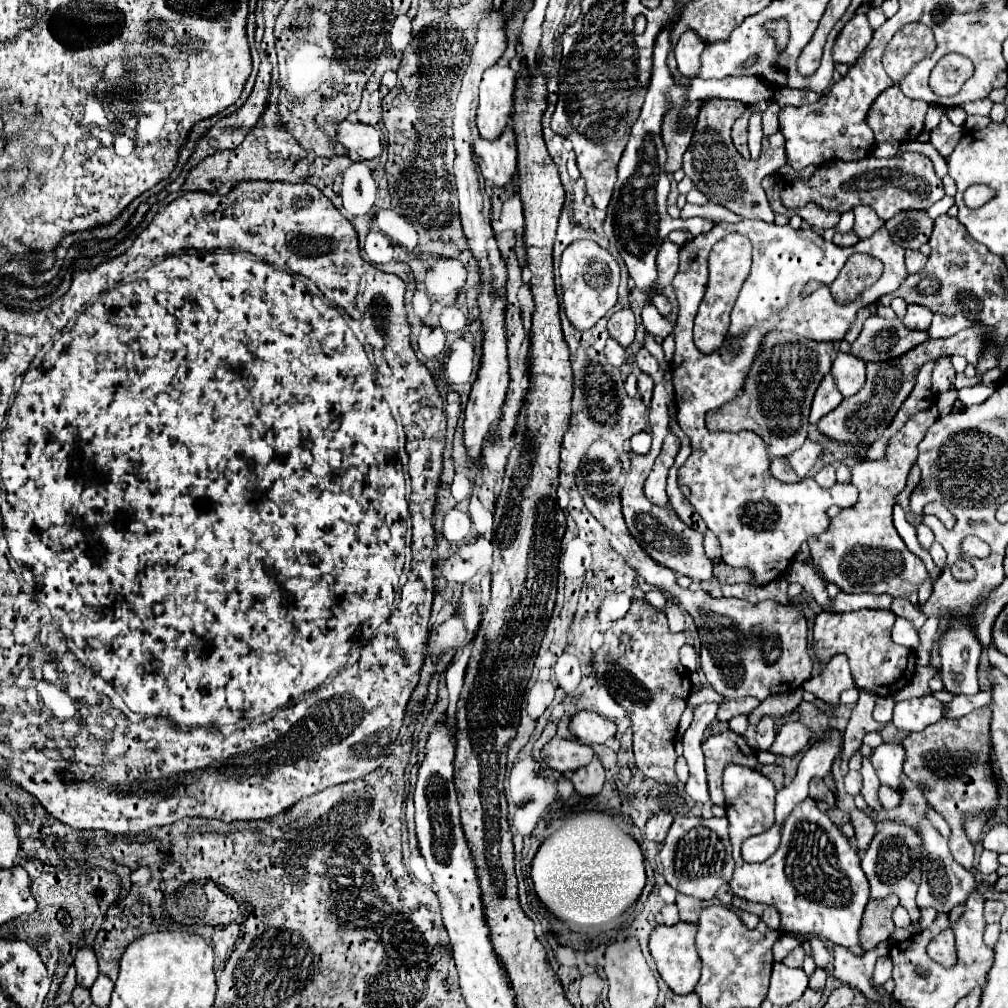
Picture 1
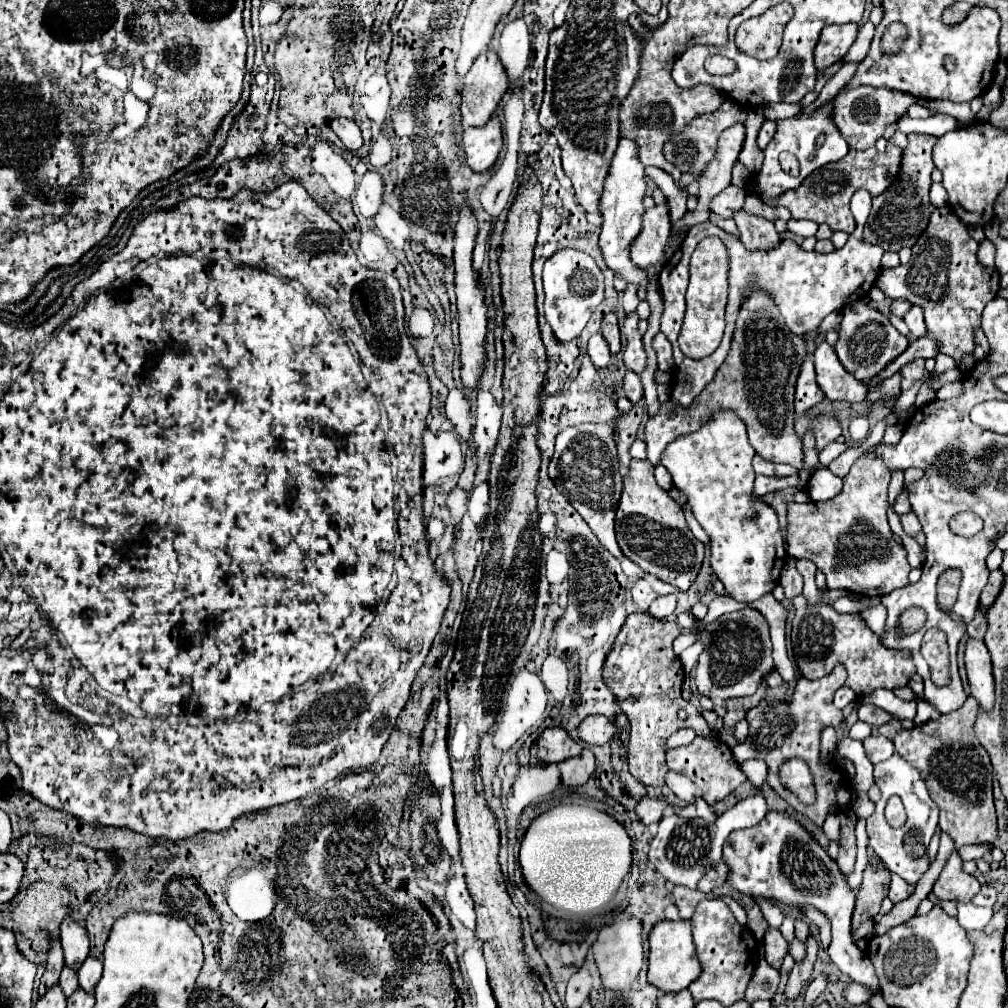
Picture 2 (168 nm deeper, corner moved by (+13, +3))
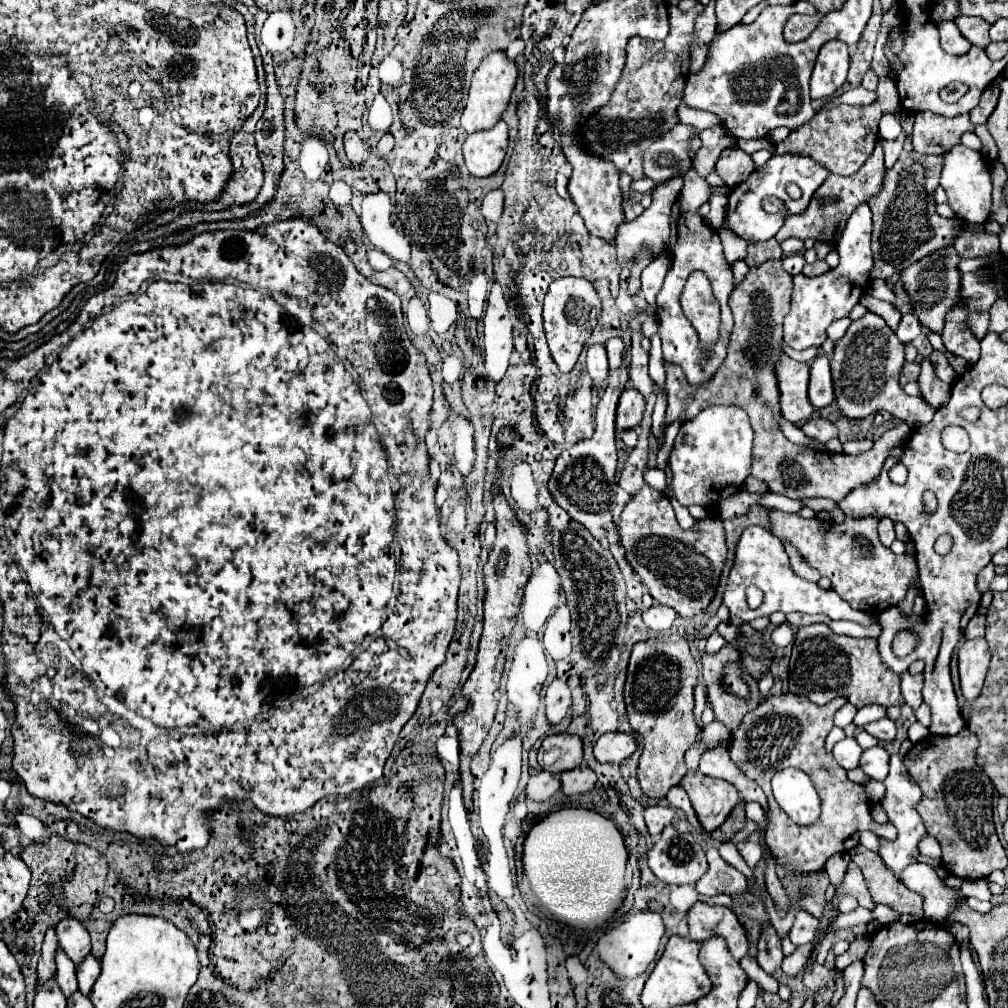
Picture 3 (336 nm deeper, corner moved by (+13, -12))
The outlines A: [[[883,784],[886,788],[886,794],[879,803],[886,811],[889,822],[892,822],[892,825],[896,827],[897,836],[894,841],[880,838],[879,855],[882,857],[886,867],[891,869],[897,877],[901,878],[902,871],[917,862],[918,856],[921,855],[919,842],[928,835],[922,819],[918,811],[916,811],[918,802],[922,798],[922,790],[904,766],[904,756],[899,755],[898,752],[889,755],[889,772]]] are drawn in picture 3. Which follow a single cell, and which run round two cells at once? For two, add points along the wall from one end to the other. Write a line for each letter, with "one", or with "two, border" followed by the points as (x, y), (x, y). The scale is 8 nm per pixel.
A: one

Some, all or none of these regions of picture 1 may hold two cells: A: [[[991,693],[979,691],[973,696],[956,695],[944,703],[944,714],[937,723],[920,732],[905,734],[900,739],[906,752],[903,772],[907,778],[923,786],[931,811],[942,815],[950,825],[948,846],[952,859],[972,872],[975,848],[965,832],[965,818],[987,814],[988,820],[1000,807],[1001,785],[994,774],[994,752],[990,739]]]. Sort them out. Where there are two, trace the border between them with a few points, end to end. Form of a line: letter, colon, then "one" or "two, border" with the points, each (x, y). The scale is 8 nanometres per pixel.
A: two, border (989, 705), (975, 708), (958, 718), (942, 718)

